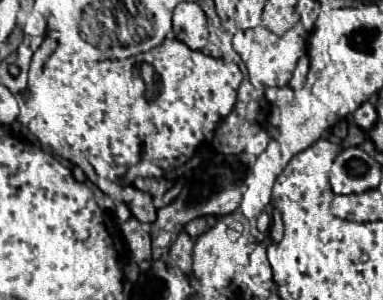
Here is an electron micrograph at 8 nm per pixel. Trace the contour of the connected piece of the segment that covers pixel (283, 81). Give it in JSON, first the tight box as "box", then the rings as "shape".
{"box":[233,24,307,88],"shape":[[[295,24],[283,36],[275,36],[267,28],[257,26],[251,30],[237,30],[237,34],[233,36],[233,48],[247,64],[247,72],[253,80],[271,88],[281,88],[281,86],[289,86],[295,64],[305,54],[305,40],[307,40],[307,32],[301,24]]]}

